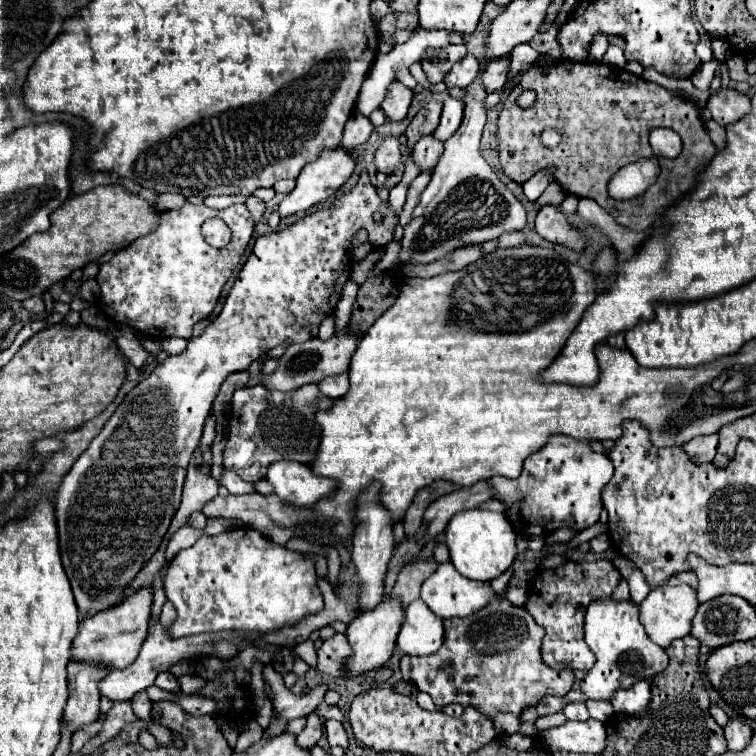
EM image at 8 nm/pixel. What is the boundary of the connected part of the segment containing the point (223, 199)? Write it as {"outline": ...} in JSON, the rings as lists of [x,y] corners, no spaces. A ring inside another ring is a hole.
{"outline":[[[207,196],[204,204],[210,208],[221,210],[235,203],[244,203],[245,196]]]}

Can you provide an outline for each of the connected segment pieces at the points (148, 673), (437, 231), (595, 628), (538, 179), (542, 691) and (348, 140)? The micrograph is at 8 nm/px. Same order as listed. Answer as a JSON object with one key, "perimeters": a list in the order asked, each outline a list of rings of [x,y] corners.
{"perimeters":[[[[158,573],[153,582],[153,608],[151,608],[151,620],[149,620],[149,634],[147,634],[147,638],[145,638],[145,642],[143,642],[143,646],[141,646],[141,652],[139,652],[137,660],[135,660],[131,666],[123,668],[123,670],[113,670],[113,672],[109,672],[109,674],[99,682],[99,692],[101,692],[101,696],[105,696],[105,698],[109,698],[109,700],[131,700],[137,692],[149,688],[149,686],[155,682],[155,678],[157,678],[159,672],[167,672],[167,670],[169,670],[173,664],[177,664],[181,658],[197,658],[199,654],[201,654],[201,656],[209,654],[209,652],[213,650],[213,646],[211,646],[213,642],[217,642],[217,654],[219,654],[221,658],[231,658],[231,656],[237,654],[235,644],[237,644],[239,632],[235,632],[235,634],[213,634],[213,636],[189,636],[189,638],[181,638],[181,640],[169,640],[169,636],[165,636],[165,630],[163,630],[163,626],[161,626],[161,622],[159,622],[161,606],[163,606],[167,600],[163,582],[164,579]]],[[[479,78],[473,84],[469,84],[465,92],[467,104],[463,122],[459,130],[445,142],[445,150],[439,158],[439,164],[433,170],[431,182],[423,190],[421,200],[413,210],[411,222],[403,228],[405,232],[401,238],[401,250],[397,254],[399,266],[431,264],[463,246],[483,244],[501,236],[507,230],[525,228],[525,206],[497,178],[497,174],[485,162],[479,150],[479,138],[485,126],[483,100],[487,92]]],[[[611,598],[591,602],[585,616],[585,642],[595,654],[595,666],[583,676],[579,688],[585,698],[609,702],[619,688],[629,688],[647,676],[655,676],[667,668],[667,654],[657,646],[639,622],[637,604],[613,602]]],[[[537,172],[535,176],[531,176],[531,178],[523,184],[523,190],[525,190],[527,200],[535,202],[535,200],[545,192],[545,176],[549,176],[549,174],[547,174],[547,172]]],[[[503,596],[477,610],[473,618],[449,618],[445,624],[445,642],[443,646],[429,656],[403,656],[401,658],[401,674],[405,680],[413,682],[421,692],[427,692],[437,706],[445,704],[461,704],[461,706],[477,706],[489,718],[493,712],[513,712],[521,714],[525,706],[535,706],[545,694],[565,696],[573,686],[573,670],[553,670],[541,662],[541,638],[545,630],[537,626],[537,622],[529,616],[525,608],[511,606]]],[[[353,116],[353,120],[349,120],[349,124],[345,126],[341,148],[345,148],[347,152],[351,152],[355,146],[363,144],[369,138],[371,132],[373,132],[373,126],[371,126],[369,118],[365,118],[365,116]]]]}

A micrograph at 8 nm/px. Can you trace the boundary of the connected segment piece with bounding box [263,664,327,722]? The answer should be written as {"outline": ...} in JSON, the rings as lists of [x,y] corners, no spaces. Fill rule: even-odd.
{"outline":[[[271,664],[263,666],[263,680],[271,686],[273,692],[273,720],[283,722],[291,722],[295,718],[307,718],[323,702],[323,694],[327,692],[327,686],[321,684],[311,692],[303,692],[297,696],[285,688],[283,676]]]}

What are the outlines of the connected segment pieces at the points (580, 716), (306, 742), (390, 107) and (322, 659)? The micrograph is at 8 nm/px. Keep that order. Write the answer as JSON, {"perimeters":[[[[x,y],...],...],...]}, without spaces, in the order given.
{"perimeters":[[[[571,702],[571,704],[567,704],[563,714],[565,714],[567,720],[587,720],[589,718],[587,708],[585,708],[583,702]]],[[[311,714],[311,716],[307,718],[305,730],[303,730],[301,734],[297,734],[297,744],[307,750],[307,748],[315,746],[321,736],[323,736],[323,722],[321,722],[315,714]]],[[[393,82],[387,90],[387,98],[381,104],[381,110],[385,112],[387,118],[399,122],[407,116],[411,100],[413,100],[413,90],[409,90],[401,82]]],[[[335,634],[323,642],[323,646],[317,650],[317,670],[325,672],[329,676],[345,676],[343,672],[343,660],[351,652],[347,646],[345,634]]]]}

